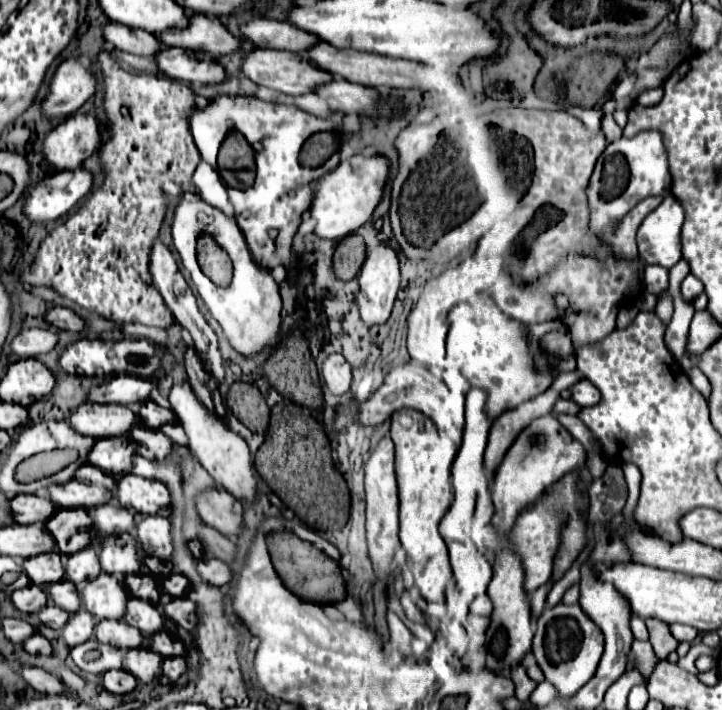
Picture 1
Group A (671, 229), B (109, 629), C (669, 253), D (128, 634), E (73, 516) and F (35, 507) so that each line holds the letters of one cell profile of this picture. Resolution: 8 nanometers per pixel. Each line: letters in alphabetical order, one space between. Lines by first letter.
A C
B D
E
F

